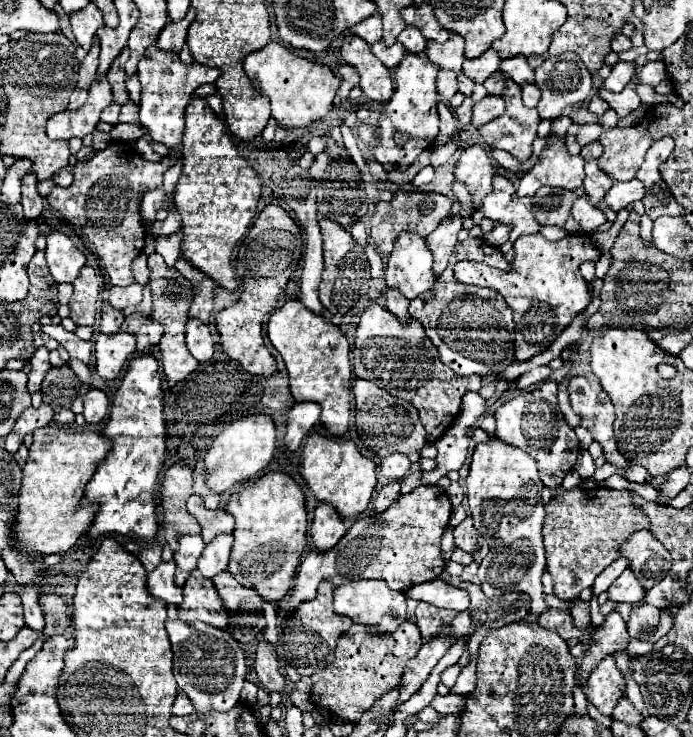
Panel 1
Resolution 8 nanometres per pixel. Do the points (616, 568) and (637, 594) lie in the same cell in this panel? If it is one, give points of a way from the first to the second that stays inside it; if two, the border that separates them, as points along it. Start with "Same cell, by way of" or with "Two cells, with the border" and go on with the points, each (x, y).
Two cells, with the border (606, 592), (614, 583), (614, 580), (624, 570), (628, 569)

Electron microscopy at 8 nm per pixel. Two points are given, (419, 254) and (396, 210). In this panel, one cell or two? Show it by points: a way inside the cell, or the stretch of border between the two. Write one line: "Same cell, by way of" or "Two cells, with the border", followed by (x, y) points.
Two cells, with the border (386, 261), (391, 256), (394, 242), (398, 239), (398, 236), (401, 233), (411, 232), (412, 234), (418, 234), (419, 237), (425, 239)

